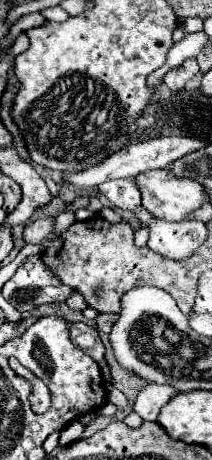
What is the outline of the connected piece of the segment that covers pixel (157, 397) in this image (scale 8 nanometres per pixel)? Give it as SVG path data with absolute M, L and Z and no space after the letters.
M147 383L137 399L135 399L135 413L139 413L145 421L155 421L159 415L159 409L171 399L175 397L175 393L179 393L177 389L173 389L173 385L157 385L157 383Z

